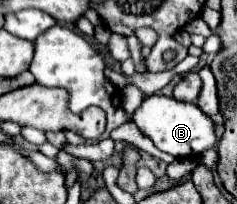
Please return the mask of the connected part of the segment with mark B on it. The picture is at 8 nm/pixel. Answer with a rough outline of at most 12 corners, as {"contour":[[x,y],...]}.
{"contour":[[152,95],[134,123],[160,151],[200,157],[218,141],[196,103]]}

